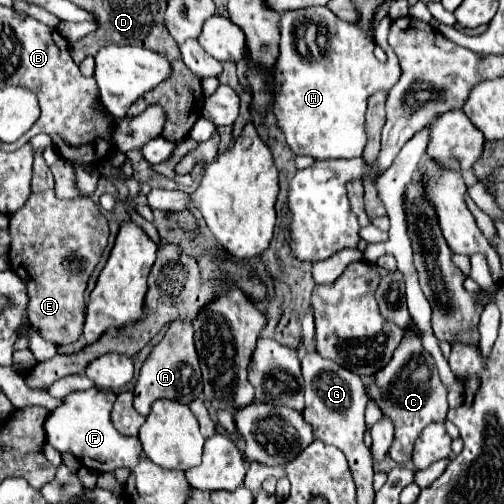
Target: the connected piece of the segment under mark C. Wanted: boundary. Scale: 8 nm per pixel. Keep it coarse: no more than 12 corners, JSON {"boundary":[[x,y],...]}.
{"boundary":[[408,336],[368,394],[396,432],[408,462],[416,436],[446,422],[432,356]]}

